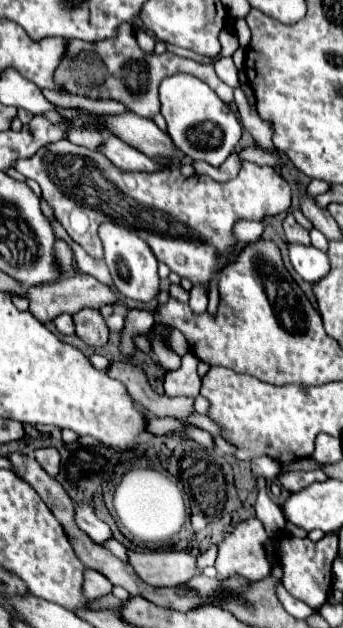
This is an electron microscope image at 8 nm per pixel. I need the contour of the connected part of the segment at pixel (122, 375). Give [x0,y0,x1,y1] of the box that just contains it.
[105,362,193,418]

